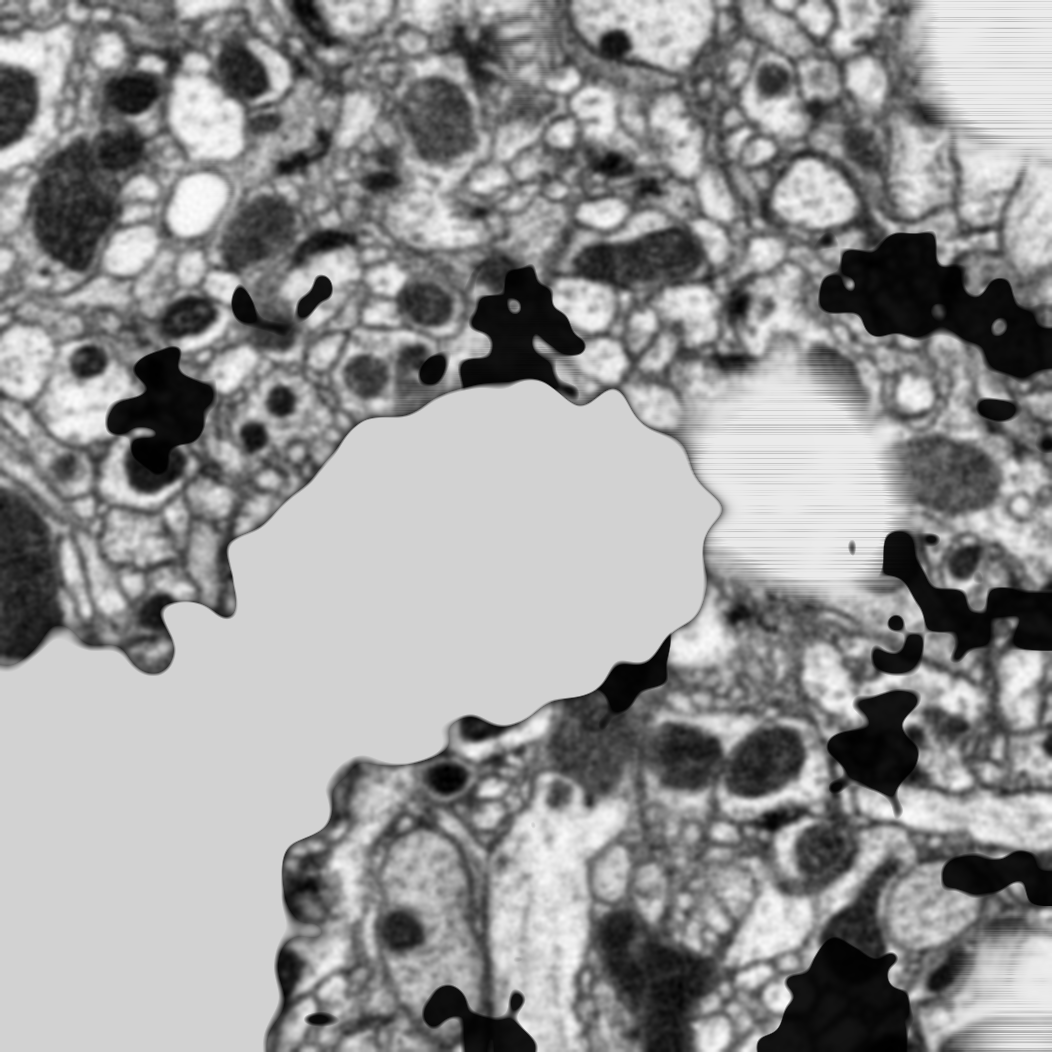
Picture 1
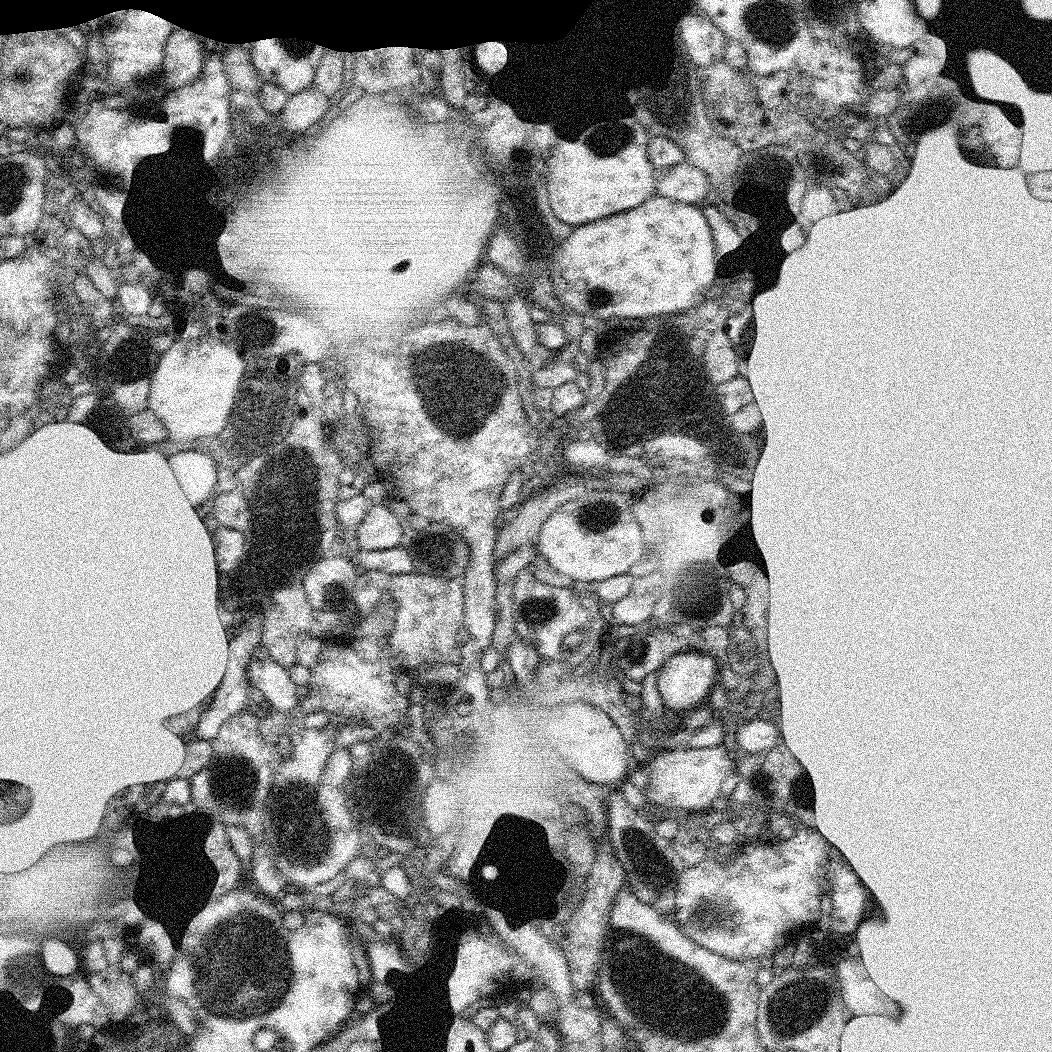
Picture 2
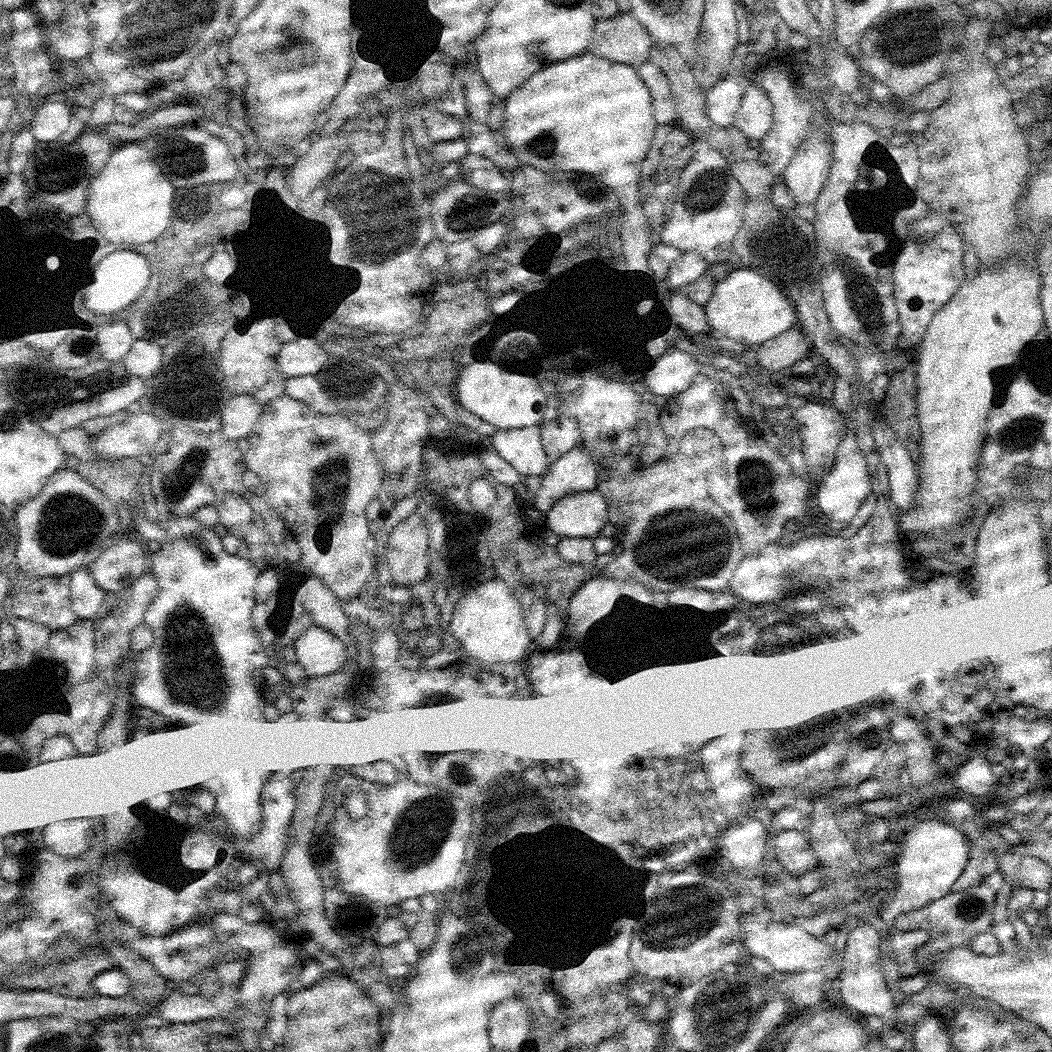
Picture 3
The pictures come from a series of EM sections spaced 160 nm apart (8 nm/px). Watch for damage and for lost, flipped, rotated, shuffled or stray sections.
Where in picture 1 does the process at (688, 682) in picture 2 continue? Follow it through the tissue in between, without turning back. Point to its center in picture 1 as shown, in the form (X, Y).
(653, 407)

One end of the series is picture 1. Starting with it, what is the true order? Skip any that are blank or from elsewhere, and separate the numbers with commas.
1, 3, 2

